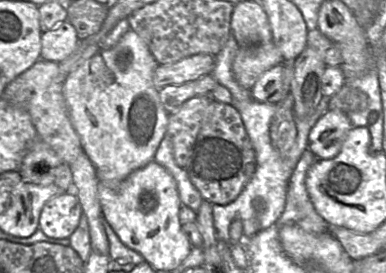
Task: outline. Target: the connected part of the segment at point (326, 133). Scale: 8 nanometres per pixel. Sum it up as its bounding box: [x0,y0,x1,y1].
[308,109,354,160]

